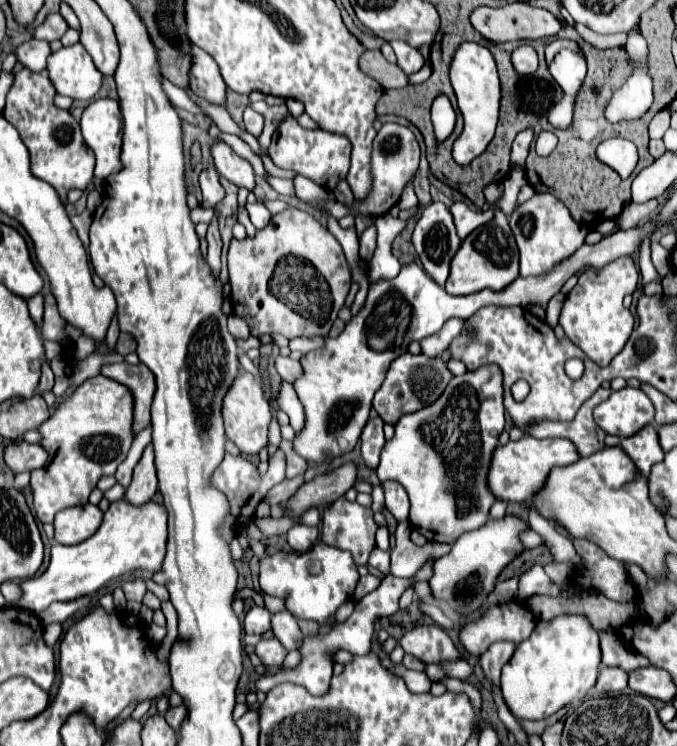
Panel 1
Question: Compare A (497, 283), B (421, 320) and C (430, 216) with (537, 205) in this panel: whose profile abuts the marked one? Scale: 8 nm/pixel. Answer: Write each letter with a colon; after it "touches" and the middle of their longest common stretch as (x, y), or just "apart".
A: touches (518, 249)
B: touches (556, 266)
C: apart

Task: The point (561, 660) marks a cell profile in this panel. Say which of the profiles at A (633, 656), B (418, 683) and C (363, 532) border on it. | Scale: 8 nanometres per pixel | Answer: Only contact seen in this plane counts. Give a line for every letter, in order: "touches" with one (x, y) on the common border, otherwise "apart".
A: touches (600, 648)
B: apart
C: apart

